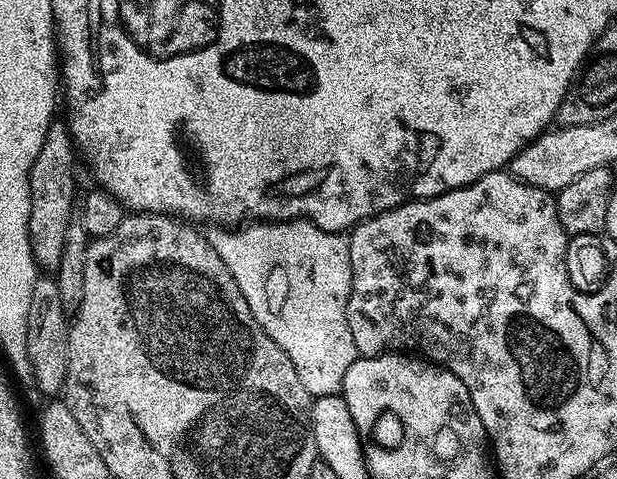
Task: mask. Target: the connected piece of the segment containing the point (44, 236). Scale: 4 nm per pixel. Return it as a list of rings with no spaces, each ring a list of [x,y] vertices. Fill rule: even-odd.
[[[54,119],[49,125],[47,139],[43,139],[39,155],[35,155],[35,163],[31,167],[29,176],[31,195],[29,242],[34,261],[45,271],[55,271],[59,267],[63,255],[63,243],[67,239],[67,231],[75,217],[73,196],[77,193],[77,185],[73,182],[73,153],[75,157],[73,136],[69,134],[68,124],[64,120]]]

